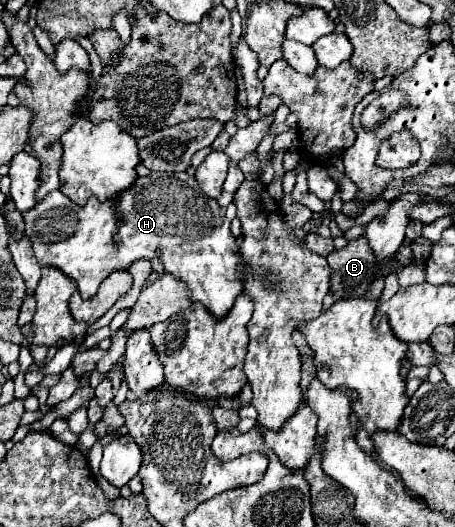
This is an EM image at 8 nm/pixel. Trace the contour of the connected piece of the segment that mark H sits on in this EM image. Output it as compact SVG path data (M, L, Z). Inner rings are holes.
M151 171L147 177L139 177L131 189L127 189L123 195L119 195L117 201L105 201L101 205L91 205L91 201L85 207L75 205L71 199L67 199L61 191L49 193L39 205L23 213L27 237L31 237L31 247L37 257L37 261L45 267L55 267L67 277L71 277L77 283L77 291L81 297L89 299L97 293L101 281L109 277L113 271L127 271L129 265L137 259L153 259L159 257L165 265L165 271L173 277L181 279L191 289L191 301L199 301L205 305L205 309L211 311L215 319L223 319L235 305L235 299L243 293L243 261L239 257L235 237L229 229L229 219L225 217L225 209L219 207L215 199L207 199L195 177L187 173L163 173L163 171ZM119 227L121 243L113 243L113 231Z

